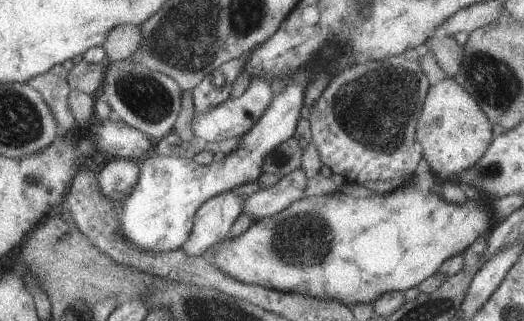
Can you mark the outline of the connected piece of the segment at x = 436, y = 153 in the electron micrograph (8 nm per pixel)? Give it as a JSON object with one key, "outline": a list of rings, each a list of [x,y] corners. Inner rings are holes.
{"outline":[[[444,78],[436,85],[429,86],[428,93],[417,123],[417,141],[423,147],[423,158],[430,163],[431,171],[436,179],[446,178],[446,175],[455,176],[459,171],[472,167],[486,153],[493,143],[492,125],[488,116],[476,103],[476,100],[454,78]]]}

